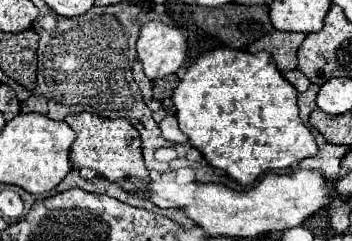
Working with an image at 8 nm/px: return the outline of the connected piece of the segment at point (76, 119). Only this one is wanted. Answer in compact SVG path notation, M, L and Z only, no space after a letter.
M90 112L70 114L64 120L76 132L76 140L74 140L72 150L70 150L72 166L78 170L80 168L92 168L102 178L116 182L126 192L142 198L142 194L136 190L144 190L146 184L150 182L150 176L148 176L148 170L146 170L144 160L142 160L142 148L140 148L142 142L138 140L140 138L138 130L130 122L126 122L124 118L108 120L108 118L100 118L96 114L90 114Z

